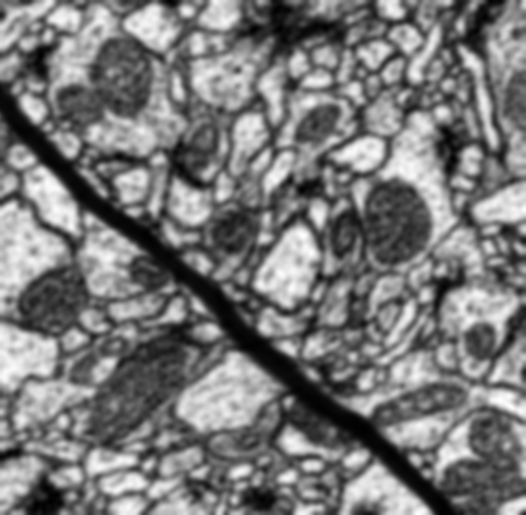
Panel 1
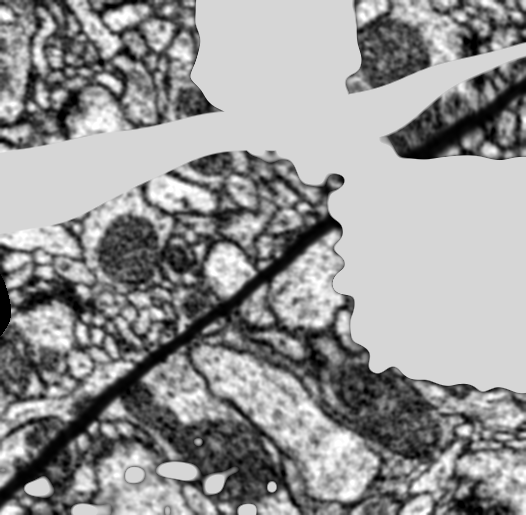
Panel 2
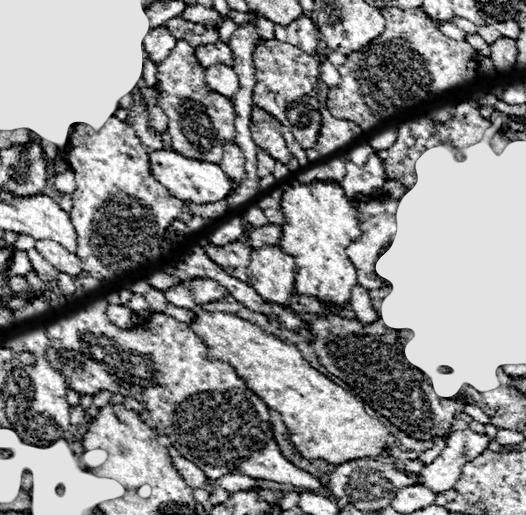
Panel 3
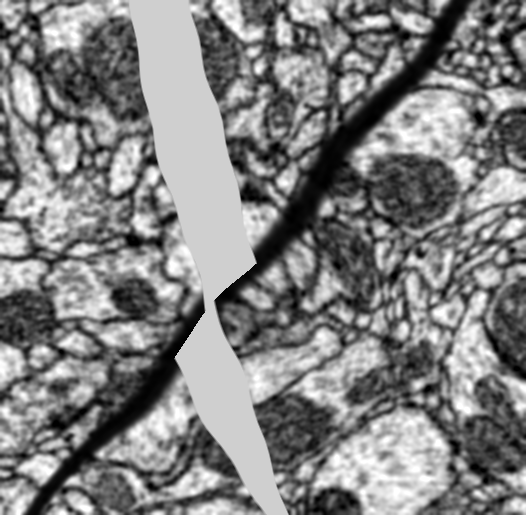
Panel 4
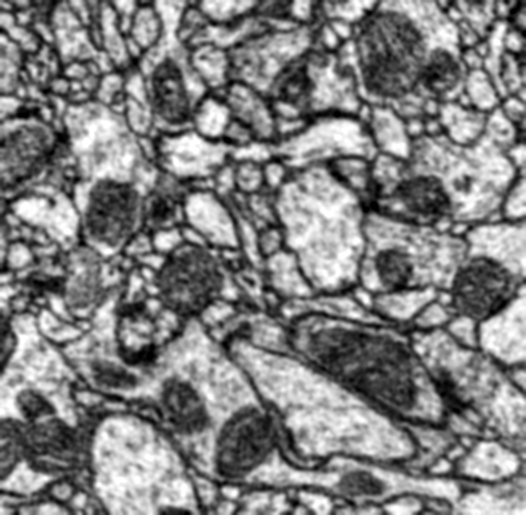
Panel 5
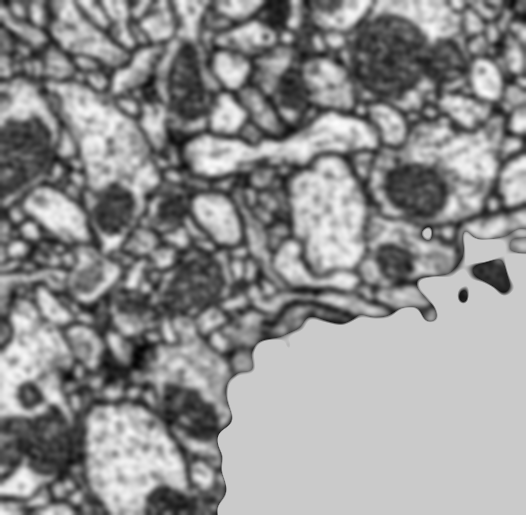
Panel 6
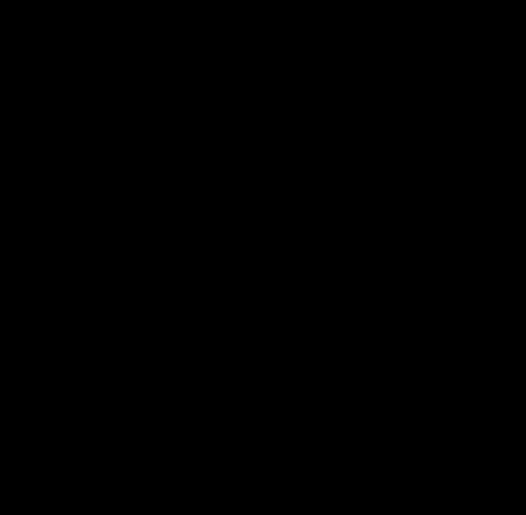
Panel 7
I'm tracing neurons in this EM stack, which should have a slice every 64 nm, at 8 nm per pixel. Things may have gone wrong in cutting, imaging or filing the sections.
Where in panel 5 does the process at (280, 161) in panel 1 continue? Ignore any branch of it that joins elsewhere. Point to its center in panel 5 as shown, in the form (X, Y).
(211, 119)

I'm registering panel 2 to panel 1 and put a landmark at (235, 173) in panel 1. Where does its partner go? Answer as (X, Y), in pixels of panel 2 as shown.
(312, 203)

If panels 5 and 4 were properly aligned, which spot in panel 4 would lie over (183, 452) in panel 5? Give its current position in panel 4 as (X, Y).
(341, 430)

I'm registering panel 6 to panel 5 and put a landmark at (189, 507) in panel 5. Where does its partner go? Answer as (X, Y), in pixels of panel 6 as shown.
(183, 495)

